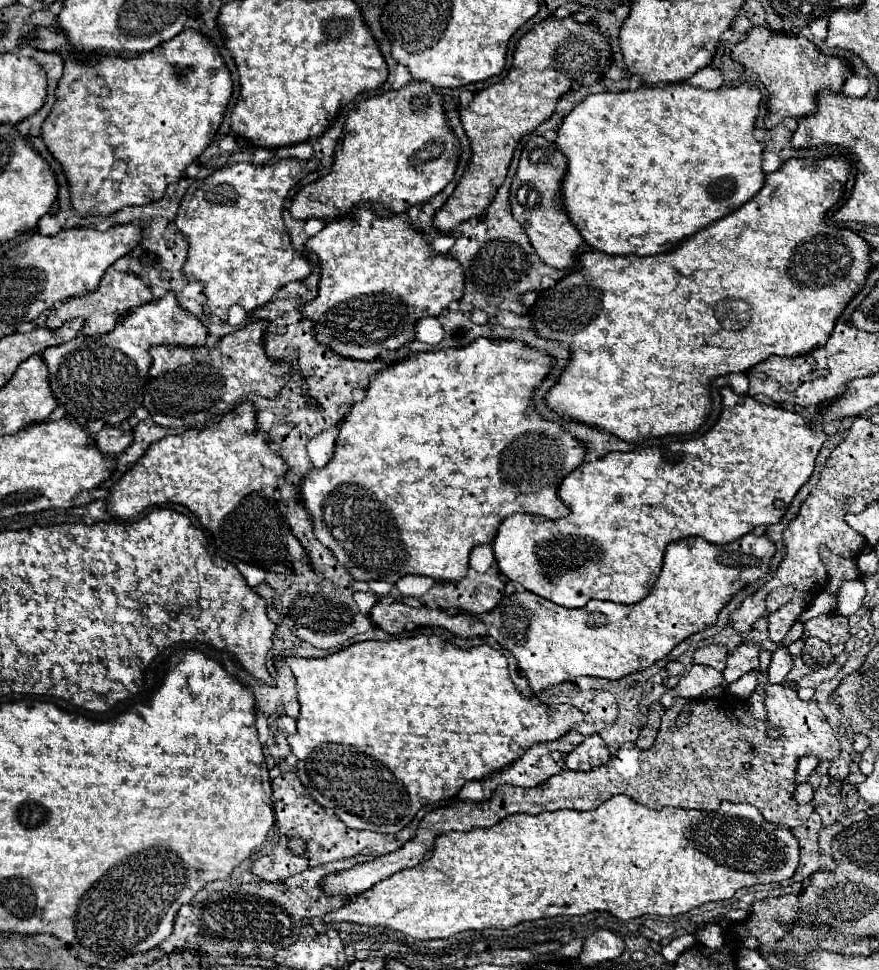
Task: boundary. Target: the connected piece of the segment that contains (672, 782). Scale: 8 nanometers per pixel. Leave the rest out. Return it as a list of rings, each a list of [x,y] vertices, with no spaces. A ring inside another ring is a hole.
[[[758,672],[758,682],[764,686],[764,704],[768,714],[766,722],[748,714],[748,702],[744,698],[722,694],[716,698],[694,700],[690,706],[690,722],[686,726],[676,726],[682,708],[690,704],[686,698],[676,698],[662,718],[662,728],[658,730],[658,738],[652,748],[644,750],[638,748],[636,742],[624,742],[618,752],[602,768],[594,768],[594,772],[580,774],[562,770],[558,776],[552,776],[538,788],[498,786],[494,796],[486,802],[458,802],[446,808],[436,808],[424,816],[414,840],[406,842],[406,846],[398,852],[378,856],[360,864],[358,868],[352,868],[350,872],[326,876],[326,892],[350,892],[350,896],[356,896],[382,882],[386,876],[414,868],[420,864],[424,854],[432,850],[434,840],[440,834],[452,830],[466,832],[476,826],[488,828],[516,812],[540,814],[564,808],[594,810],[616,794],[626,794],[656,810],[664,806],[716,810],[724,800],[748,802],[760,808],[764,818],[772,824],[796,828],[804,824],[814,812],[814,802],[798,804],[794,800],[798,758],[814,752],[820,760],[832,760],[838,756],[840,744],[830,724],[826,722],[826,716],[814,702],[802,702],[794,690],[770,684],[766,672]],[[768,724],[780,726],[784,730],[782,738],[768,738]],[[744,764],[750,764],[750,770],[746,770]]]

